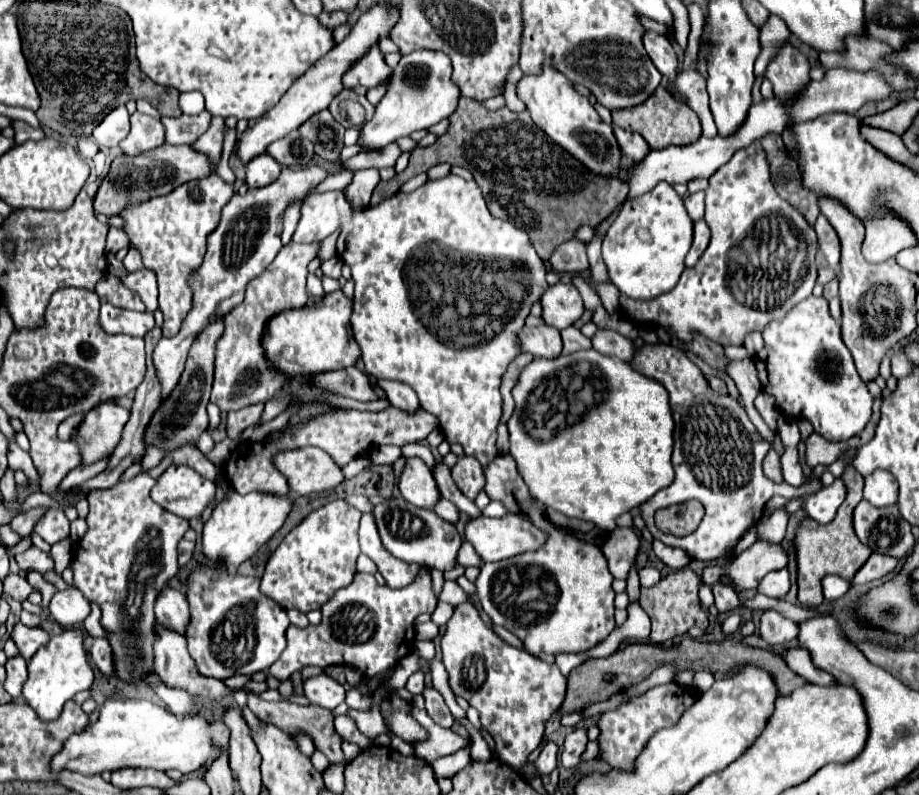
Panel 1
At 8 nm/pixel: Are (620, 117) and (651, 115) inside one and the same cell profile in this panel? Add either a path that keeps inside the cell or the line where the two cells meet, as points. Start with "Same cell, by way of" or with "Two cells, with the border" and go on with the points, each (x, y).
Same cell, by way of (636, 116)

